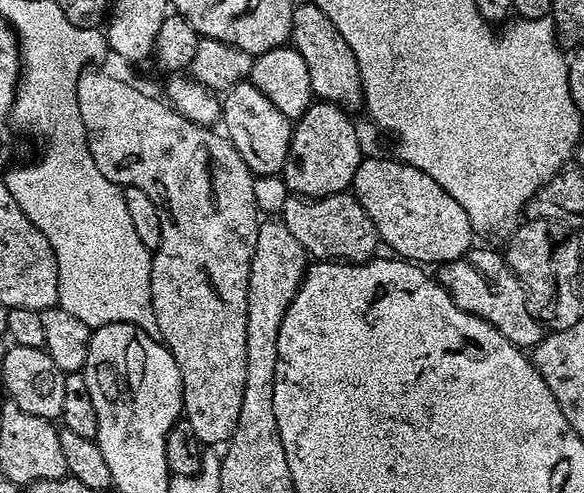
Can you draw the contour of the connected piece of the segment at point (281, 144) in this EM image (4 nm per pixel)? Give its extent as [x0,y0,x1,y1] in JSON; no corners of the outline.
[220,80,291,176]

